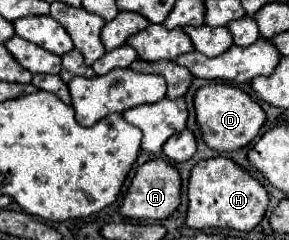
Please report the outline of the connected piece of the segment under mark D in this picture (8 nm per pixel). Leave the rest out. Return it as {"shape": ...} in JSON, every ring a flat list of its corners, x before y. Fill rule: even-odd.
{"shape":[[207,84,199,88,195,94,195,114,205,144,219,152,231,152,247,146,253,142,265,122,263,108,241,88,229,84]]}

